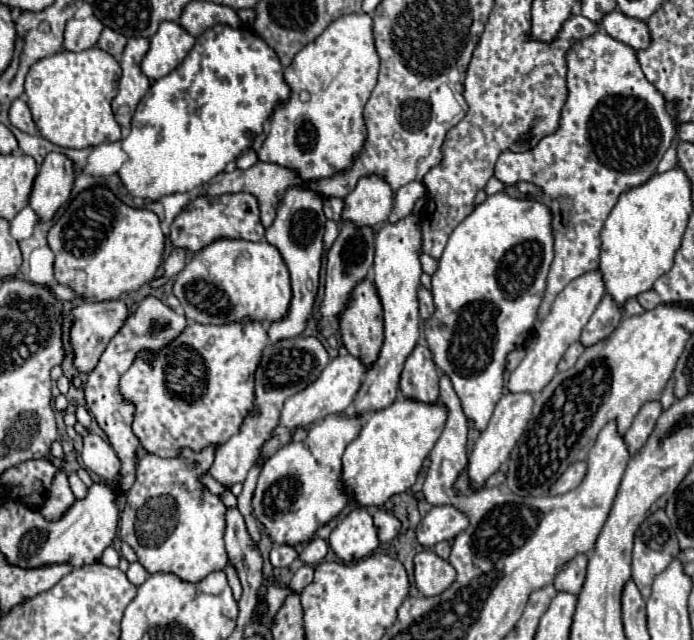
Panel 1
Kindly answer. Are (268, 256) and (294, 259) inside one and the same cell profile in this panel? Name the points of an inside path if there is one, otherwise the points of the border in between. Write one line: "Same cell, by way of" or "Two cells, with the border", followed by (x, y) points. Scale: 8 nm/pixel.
Two cells, with the border (265, 239), (278, 249), (290, 273), (292, 299), (286, 313)

